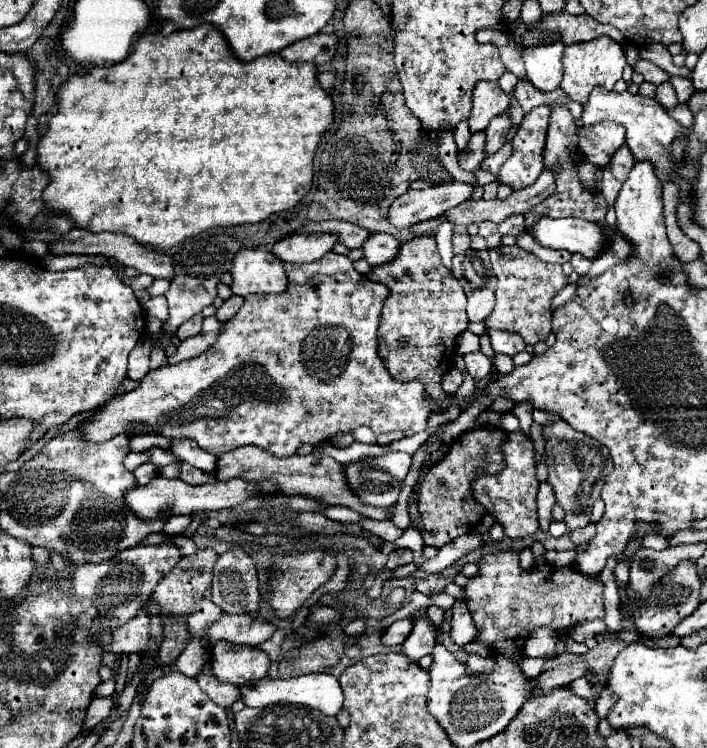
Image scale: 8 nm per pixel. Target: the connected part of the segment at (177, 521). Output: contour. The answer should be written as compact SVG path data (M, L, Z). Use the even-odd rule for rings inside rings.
M172 515L168 521L166 521L166 525L164 525L164 529L162 529L162 533L166 533L168 537L170 535L180 535L186 527L190 525L190 517L182 517L182 515Z

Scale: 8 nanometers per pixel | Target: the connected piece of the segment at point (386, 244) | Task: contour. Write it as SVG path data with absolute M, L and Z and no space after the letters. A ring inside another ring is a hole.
M376 233L372 235L366 243L364 243L364 259L370 263L370 265L384 265L388 261L392 261L392 257L396 257L396 253L400 251L400 243L392 237L392 235L386 235L386 233Z

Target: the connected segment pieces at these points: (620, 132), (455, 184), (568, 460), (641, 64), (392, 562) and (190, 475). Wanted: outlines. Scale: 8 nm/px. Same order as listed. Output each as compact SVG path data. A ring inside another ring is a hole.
M600 121L596 125L580 125L580 151L586 161L596 167L610 163L612 155L624 145L624 127L616 121Z
M448 181L424 191L408 191L406 195L398 197L388 213L388 219L394 227L410 227L420 221L436 219L444 211L468 201L474 193L472 183L462 181Z
M566 421L544 425L546 437L546 459L548 459L548 483L556 491L556 501L564 507L564 523L568 529L586 527L590 523L590 511L594 501L600 497L602 485L612 471L610 451L596 439L572 429Z
M640 59L640 61L636 63L634 71L642 73L642 75L644 75L644 81L650 81L650 83L654 83L654 85L662 85L662 83L670 81L670 75L668 75L664 69L652 65L652 63L646 61L646 59Z
M397 548L388 557L384 570L392 570L398 566L413 562L413 553L409 549Z
M180 463L180 465L182 465L180 467L180 479L188 485L202 485L202 483L210 483L214 479L212 475L208 477L208 473L202 473L202 471L190 467L188 463Z

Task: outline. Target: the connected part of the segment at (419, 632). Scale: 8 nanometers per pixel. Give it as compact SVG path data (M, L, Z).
M416 619L410 637L402 645L404 647L404 655L408 659L418 661L420 657L432 653L436 641L438 641L438 629L426 619Z

